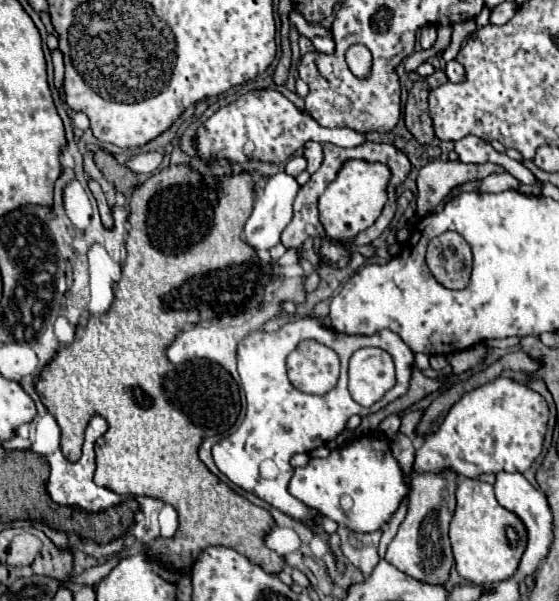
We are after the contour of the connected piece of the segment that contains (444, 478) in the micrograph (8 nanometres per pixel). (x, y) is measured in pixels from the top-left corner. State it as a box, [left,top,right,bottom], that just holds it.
[385,472,457,584]

